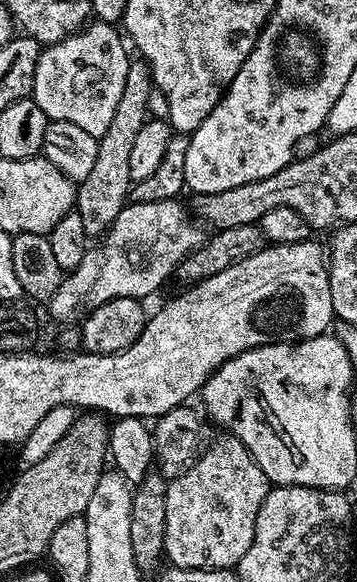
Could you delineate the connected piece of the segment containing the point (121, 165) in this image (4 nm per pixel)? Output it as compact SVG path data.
M141 61L131 62L128 78L124 81L124 93L120 93L116 113L112 116L112 125L108 125L103 135L98 136L98 156L92 173L88 173L88 177L84 177L84 181L76 187L76 210L80 221L84 221L87 236L105 236L116 221L120 209L128 202L132 186L128 156L132 154L136 136L140 134L140 129L144 129L149 116L148 93L152 90L155 90L155 86L150 77L150 66Z

